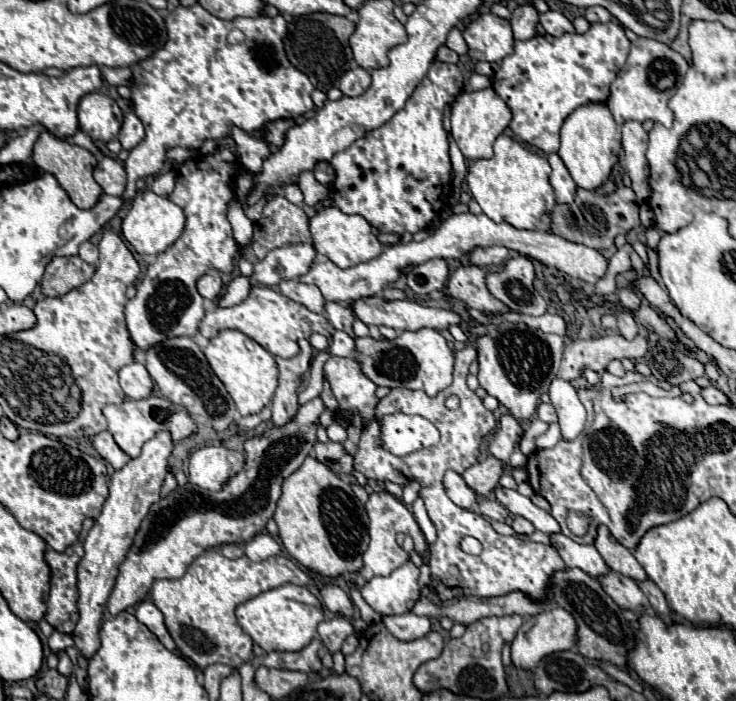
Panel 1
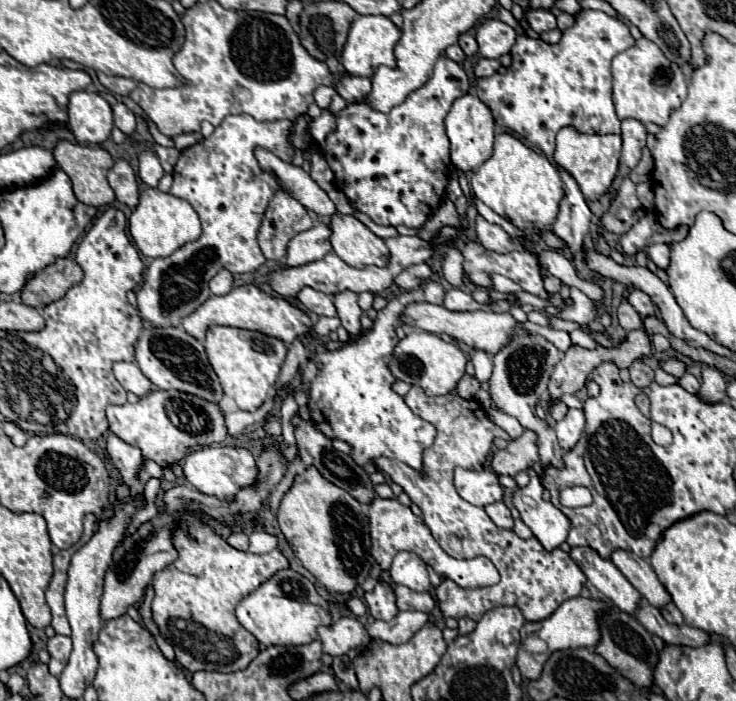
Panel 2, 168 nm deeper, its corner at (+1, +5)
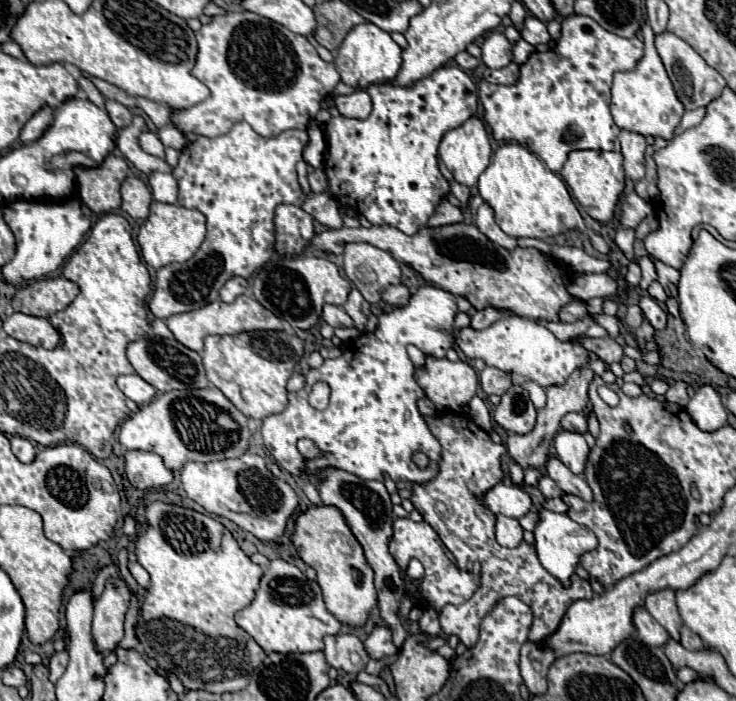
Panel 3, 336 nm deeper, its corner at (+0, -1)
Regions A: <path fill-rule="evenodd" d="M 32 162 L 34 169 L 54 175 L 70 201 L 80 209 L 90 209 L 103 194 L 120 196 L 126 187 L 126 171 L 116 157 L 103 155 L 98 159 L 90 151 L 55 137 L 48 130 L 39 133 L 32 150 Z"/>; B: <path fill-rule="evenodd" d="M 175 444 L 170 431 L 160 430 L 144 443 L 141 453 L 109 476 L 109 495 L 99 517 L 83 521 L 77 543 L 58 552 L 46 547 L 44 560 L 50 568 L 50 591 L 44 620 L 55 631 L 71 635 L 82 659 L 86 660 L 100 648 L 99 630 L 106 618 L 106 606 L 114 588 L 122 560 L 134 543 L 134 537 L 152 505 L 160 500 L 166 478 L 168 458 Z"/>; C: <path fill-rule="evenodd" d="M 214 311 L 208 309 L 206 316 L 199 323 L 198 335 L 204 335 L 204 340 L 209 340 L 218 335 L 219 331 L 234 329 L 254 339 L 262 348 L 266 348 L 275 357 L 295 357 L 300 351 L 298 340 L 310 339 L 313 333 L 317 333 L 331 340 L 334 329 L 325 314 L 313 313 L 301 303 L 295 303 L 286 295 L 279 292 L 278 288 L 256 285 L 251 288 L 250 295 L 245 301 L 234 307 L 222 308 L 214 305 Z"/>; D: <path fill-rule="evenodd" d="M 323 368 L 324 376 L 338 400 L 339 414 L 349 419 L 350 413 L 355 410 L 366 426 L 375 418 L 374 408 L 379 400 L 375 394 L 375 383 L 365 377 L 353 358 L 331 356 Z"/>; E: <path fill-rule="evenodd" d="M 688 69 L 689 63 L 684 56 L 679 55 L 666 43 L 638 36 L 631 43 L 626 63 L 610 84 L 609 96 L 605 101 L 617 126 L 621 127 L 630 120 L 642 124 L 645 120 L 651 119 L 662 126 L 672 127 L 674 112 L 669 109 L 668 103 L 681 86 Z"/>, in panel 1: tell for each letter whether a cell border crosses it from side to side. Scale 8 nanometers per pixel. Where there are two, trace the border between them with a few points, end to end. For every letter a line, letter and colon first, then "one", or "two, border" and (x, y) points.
A: two, border (98, 159), (93, 168), (92, 175), (103, 193)
B: two, border (95, 520), (84, 538), (84, 552), (77, 563), (78, 620), (72, 634)
C: one
D: one
E: one

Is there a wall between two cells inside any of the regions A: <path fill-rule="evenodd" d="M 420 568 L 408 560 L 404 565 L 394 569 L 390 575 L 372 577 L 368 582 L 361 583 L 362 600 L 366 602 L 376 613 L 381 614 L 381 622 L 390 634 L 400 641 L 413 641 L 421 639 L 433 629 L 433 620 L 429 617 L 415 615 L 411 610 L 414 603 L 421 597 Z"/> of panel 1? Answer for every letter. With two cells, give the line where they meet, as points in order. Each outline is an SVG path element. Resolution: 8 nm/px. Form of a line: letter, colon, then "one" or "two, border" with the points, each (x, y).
A: two, border (410, 611), (402, 614), (384, 615), (382, 617)

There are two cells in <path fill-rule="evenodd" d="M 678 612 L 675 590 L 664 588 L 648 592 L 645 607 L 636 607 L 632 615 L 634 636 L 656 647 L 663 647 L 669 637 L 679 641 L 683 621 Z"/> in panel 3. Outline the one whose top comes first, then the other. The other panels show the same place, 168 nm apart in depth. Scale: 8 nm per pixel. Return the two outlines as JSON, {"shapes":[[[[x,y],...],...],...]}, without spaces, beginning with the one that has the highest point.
{"shapes":[[[[664,588],[648,592],[645,596],[645,607],[649,614],[666,629],[669,637],[679,641],[679,629],[683,621],[678,614],[675,590]]],[[[646,607],[635,608],[632,623],[635,629],[634,636],[649,646],[663,647],[669,639],[666,629],[649,614]]]]}

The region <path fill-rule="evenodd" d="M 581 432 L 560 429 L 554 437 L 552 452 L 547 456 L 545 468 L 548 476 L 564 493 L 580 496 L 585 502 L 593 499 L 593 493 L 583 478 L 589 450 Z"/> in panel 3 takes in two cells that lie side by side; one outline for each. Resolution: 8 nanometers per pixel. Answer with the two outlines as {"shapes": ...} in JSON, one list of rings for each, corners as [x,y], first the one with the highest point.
{"shapes":[[[[560,429],[554,437],[552,452],[574,474],[583,475],[590,450],[586,443],[586,438],[581,432]]],[[[550,452],[547,456],[545,468],[548,472],[547,475],[556,482],[556,485],[564,493],[580,496],[585,502],[592,501],[593,493],[583,475],[574,474],[558,456],[555,456],[554,452]]]]}

